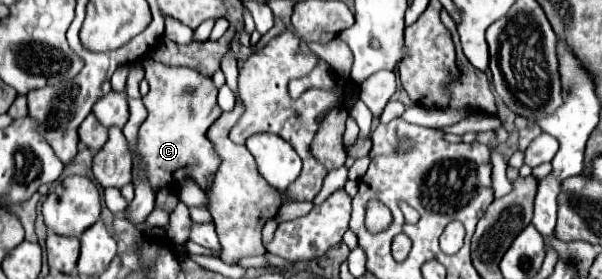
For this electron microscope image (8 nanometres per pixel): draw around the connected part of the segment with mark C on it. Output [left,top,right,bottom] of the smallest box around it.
[136,59,222,191]

